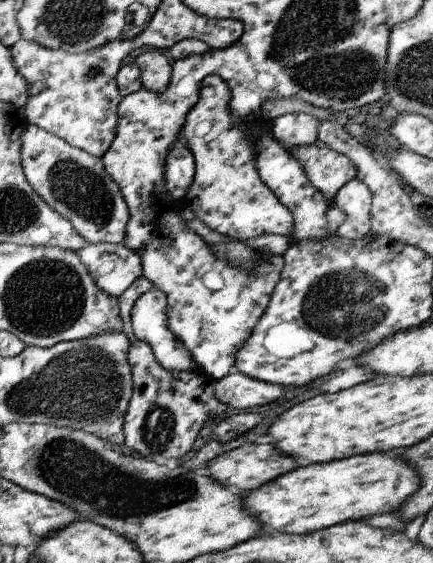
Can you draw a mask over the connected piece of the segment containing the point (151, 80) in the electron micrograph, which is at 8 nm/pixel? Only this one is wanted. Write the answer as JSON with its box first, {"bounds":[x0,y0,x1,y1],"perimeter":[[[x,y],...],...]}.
{"bounds":[134,49,172,93],"perimeter":[[[148,49],[135,58],[134,64],[140,73],[140,82],[147,91],[161,93],[169,83],[172,66],[166,56],[157,49]]]}

